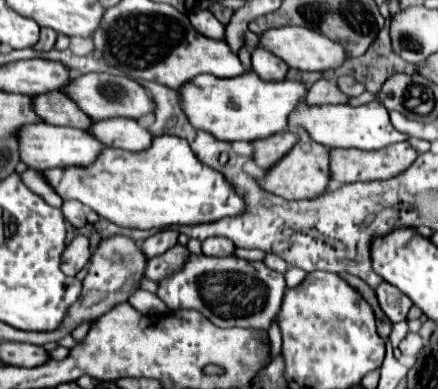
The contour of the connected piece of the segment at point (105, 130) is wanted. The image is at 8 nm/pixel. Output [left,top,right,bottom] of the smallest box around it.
[90,118,154,152]

